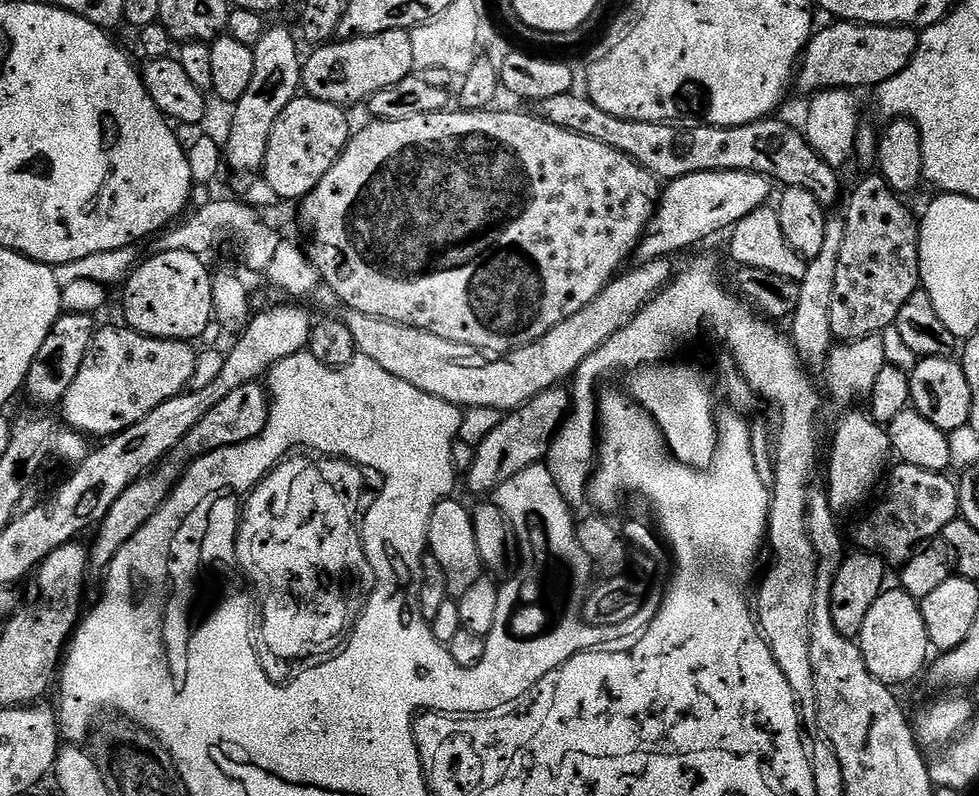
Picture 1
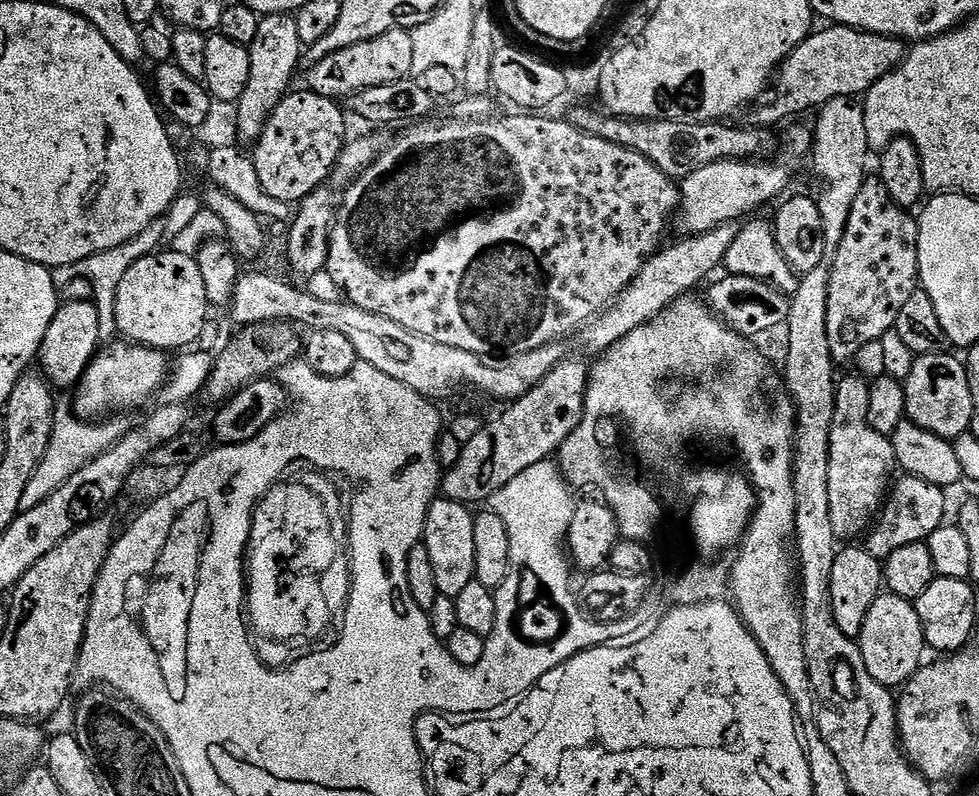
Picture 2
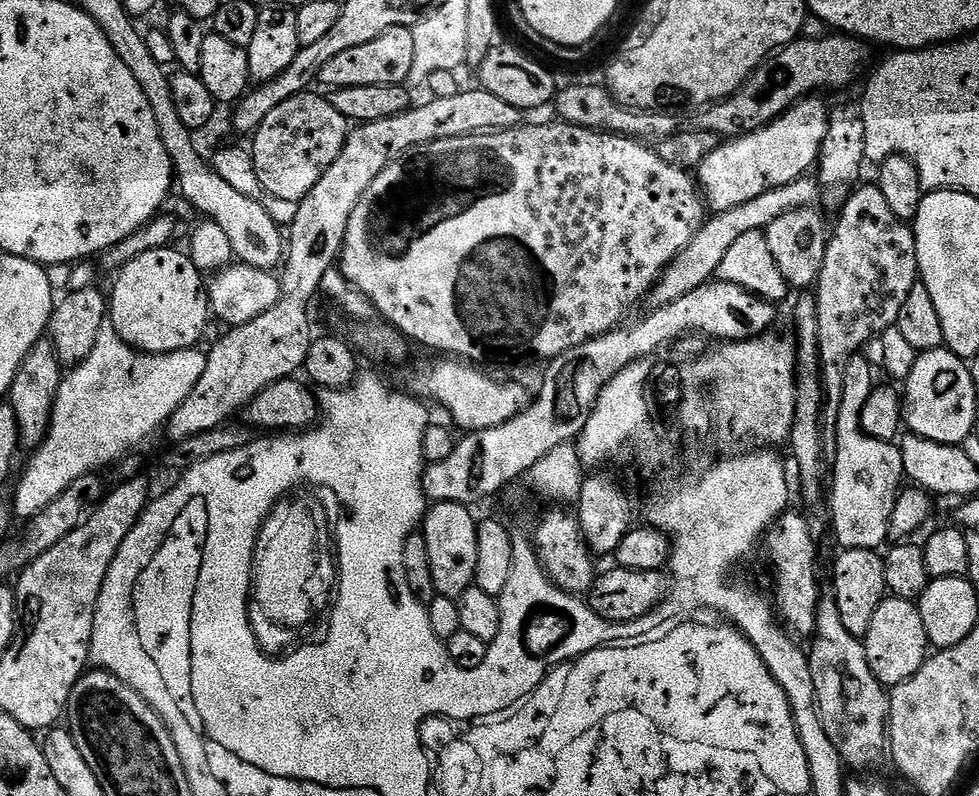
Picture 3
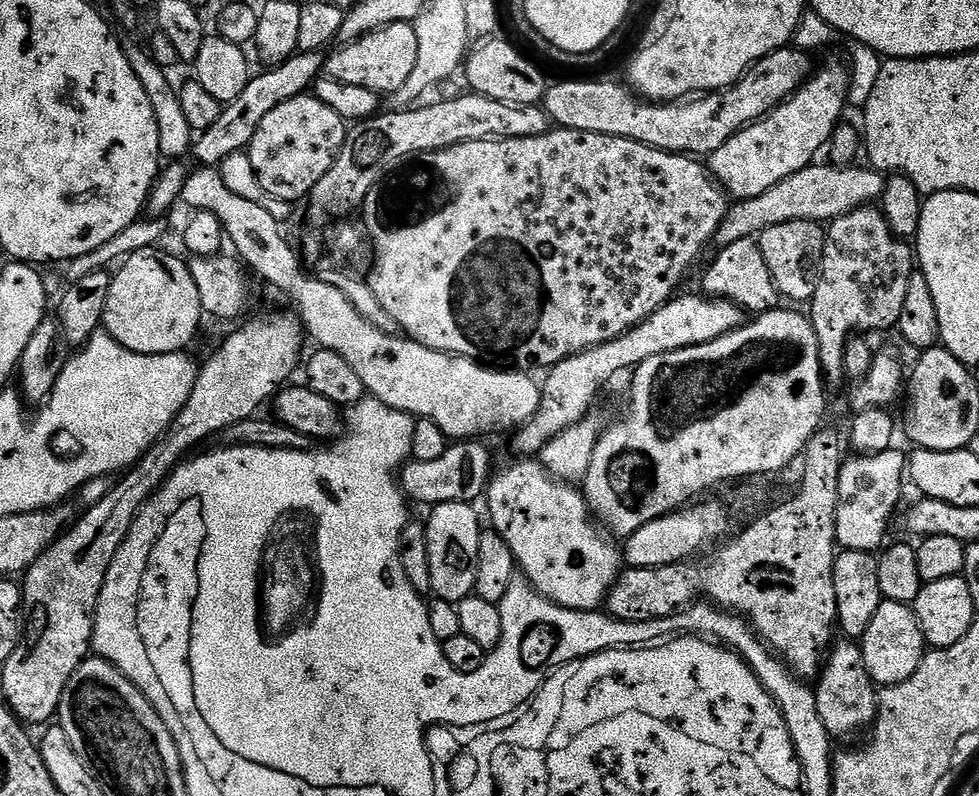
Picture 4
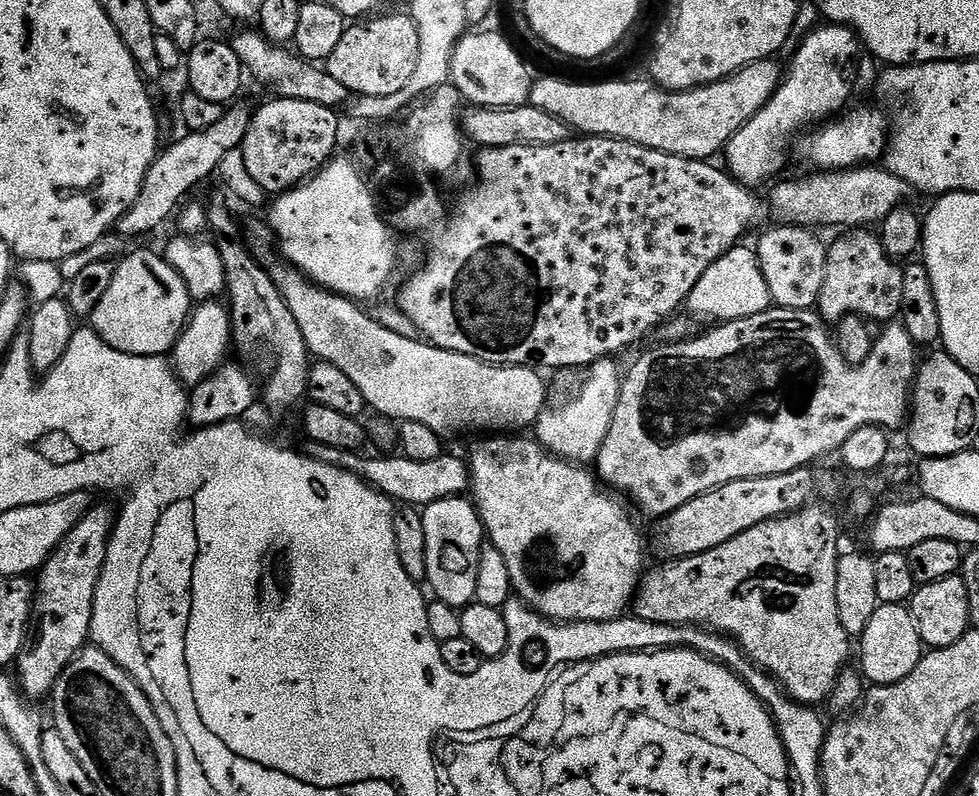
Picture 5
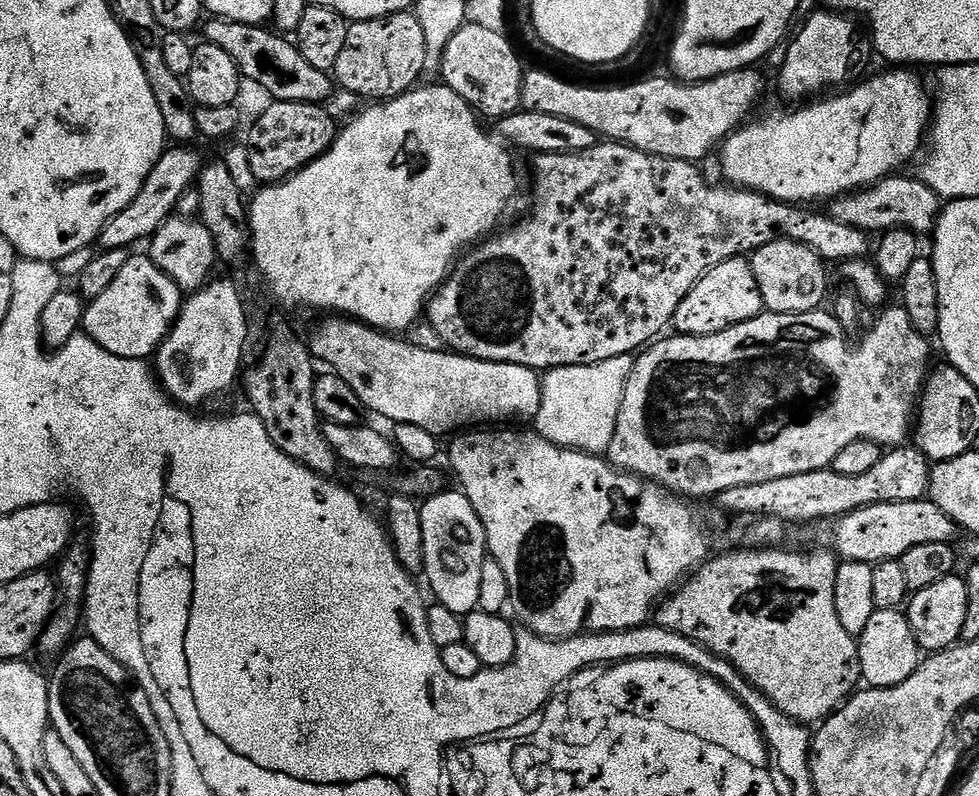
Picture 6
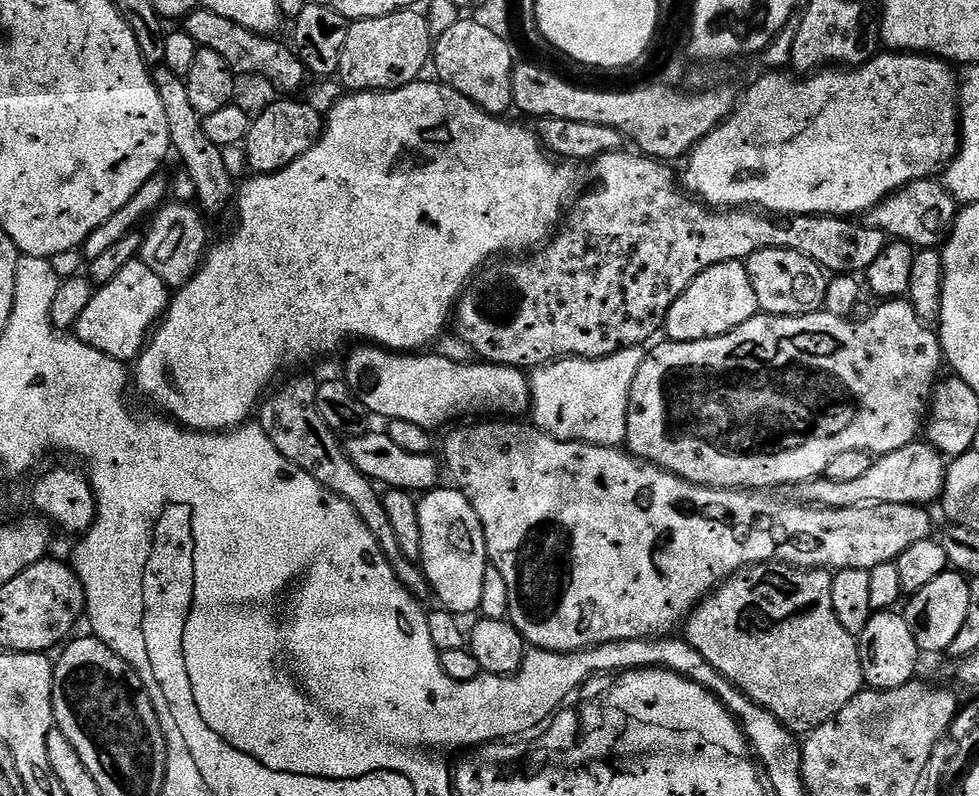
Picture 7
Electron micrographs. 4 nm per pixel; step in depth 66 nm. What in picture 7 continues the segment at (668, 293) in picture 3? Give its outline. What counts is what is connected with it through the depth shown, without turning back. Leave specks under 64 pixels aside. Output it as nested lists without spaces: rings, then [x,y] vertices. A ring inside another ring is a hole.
[[[939,179],[915,180],[901,188],[882,203],[874,205],[866,213],[866,222],[871,228],[882,230],[885,236],[896,242],[911,244],[913,248],[939,249],[947,241],[956,225],[958,201]]]

